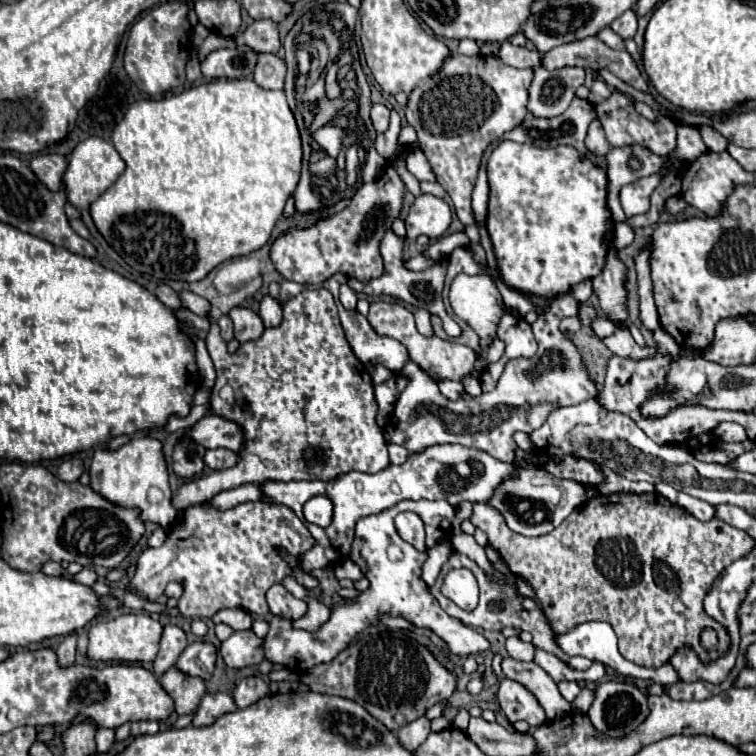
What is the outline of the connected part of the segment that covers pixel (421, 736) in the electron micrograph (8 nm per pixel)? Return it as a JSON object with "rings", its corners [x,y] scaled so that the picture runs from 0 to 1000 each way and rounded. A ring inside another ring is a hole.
{"rings":[[[553,948],[542,959],[534,959],[524,975],[534,991],[550,993],[550,988],[563,980],[566,970],[569,970],[569,954],[563,948]]]}

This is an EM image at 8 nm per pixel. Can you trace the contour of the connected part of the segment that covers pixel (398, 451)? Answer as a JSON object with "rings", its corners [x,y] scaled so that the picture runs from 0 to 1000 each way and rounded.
{"rings":[[[521,586],[513,589],[513,599],[516,599],[516,612],[519,615],[532,615],[537,610],[537,604],[540,604],[537,594],[532,589],[521,589]]]}

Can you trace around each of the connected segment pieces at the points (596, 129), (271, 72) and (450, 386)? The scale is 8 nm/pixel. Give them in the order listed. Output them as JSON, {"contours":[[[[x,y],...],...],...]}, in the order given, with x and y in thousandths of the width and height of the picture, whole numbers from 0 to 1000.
{"contours":[[[[786,157],[778,168],[778,179],[775,179],[775,197],[786,205],[802,205],[807,200],[807,189],[802,187],[799,176],[796,176],[796,165],[791,157]]],[[[339,70],[341,83],[336,91],[336,107],[349,118],[373,118],[378,102],[378,83],[362,70]]],[[[585,501],[579,509],[582,509],[582,515],[585,515],[585,522],[587,522],[587,525],[593,525],[593,528],[598,528],[598,530],[603,530],[606,525],[611,525],[611,522],[614,522],[614,512],[611,512],[611,507],[608,507],[608,504]]]]}

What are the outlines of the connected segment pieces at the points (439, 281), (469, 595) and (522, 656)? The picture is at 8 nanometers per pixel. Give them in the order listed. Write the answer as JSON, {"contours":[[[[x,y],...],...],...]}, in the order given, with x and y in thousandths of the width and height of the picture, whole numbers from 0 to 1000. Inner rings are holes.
{"contours":[[[[511,306],[511,313],[505,316],[505,324],[503,324],[503,335],[505,335],[505,345],[508,345],[508,361],[497,369],[489,369],[489,372],[474,372],[474,369],[460,369],[460,377],[471,385],[471,388],[484,388],[484,390],[492,390],[492,393],[503,393],[503,390],[516,390],[516,393],[524,393],[534,401],[542,401],[548,406],[556,406],[556,409],[563,409],[566,414],[571,417],[579,417],[585,422],[585,430],[587,430],[587,438],[595,443],[595,446],[606,446],[606,440],[611,440],[611,435],[590,417],[590,409],[587,409],[587,398],[585,398],[585,382],[587,382],[587,366],[590,366],[590,353],[593,353],[593,345],[579,345],[574,348],[571,353],[561,356],[561,358],[540,358],[534,353],[534,345],[532,345],[532,316],[521,313],[519,306]]],[[[620,753],[595,754],[586,769],[583,783],[608,806],[627,806],[632,800],[632,771]]],[[[685,843],[669,845],[669,858],[672,858],[672,866],[683,874],[704,874],[706,872],[706,853],[693,851]]]]}

